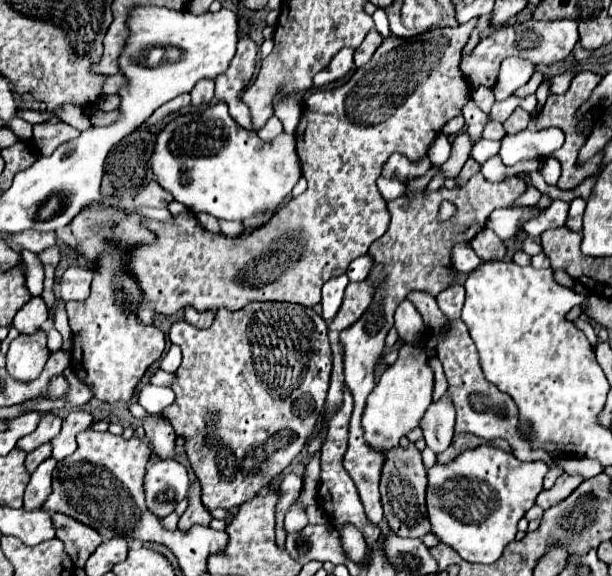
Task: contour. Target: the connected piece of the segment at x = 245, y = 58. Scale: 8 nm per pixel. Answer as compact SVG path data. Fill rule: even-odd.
M239 31L237 55L229 65L229 69L215 79L215 97L229 105L231 117L245 129L251 129L251 115L249 107L241 101L239 95L253 77L255 59L257 59L257 45L243 31Z

